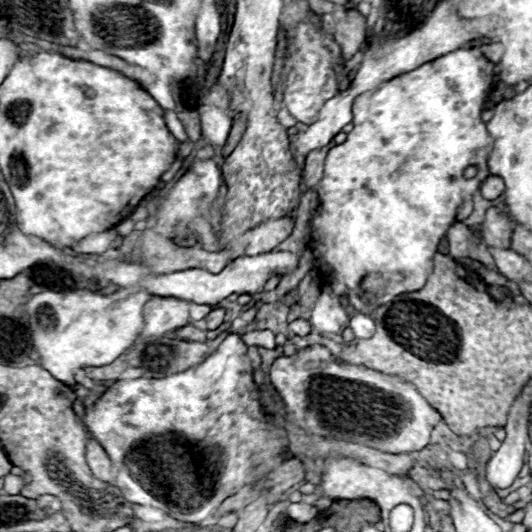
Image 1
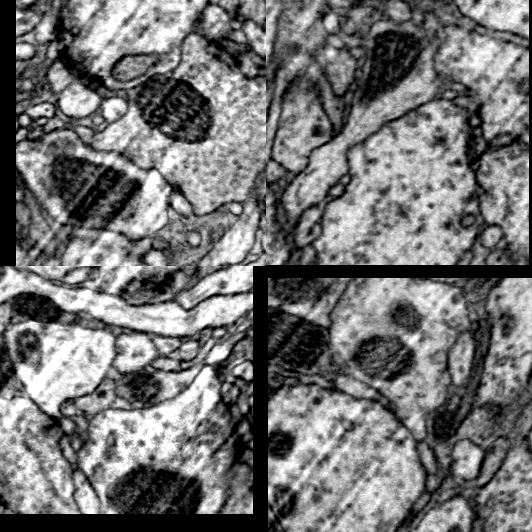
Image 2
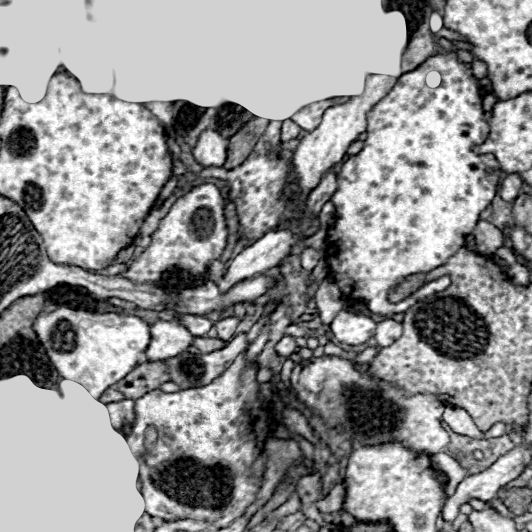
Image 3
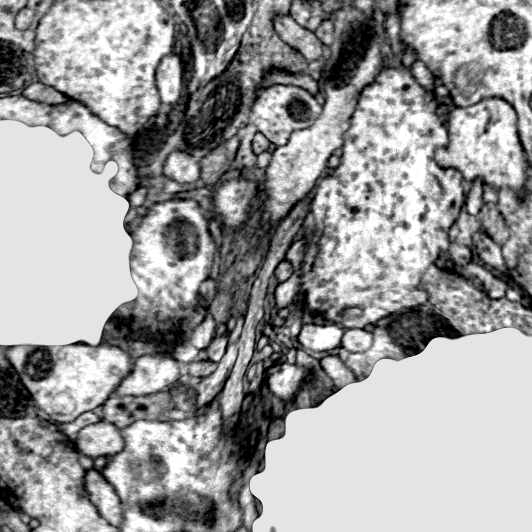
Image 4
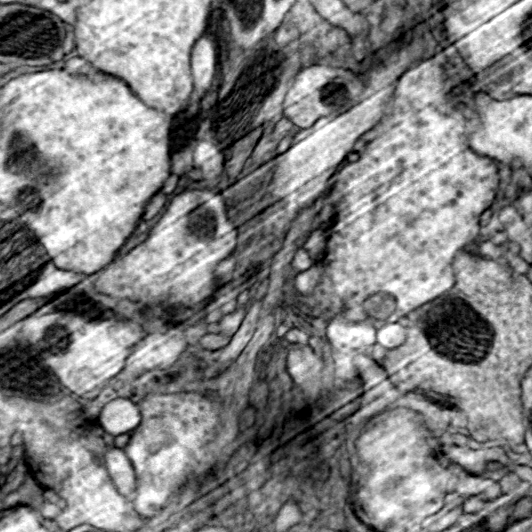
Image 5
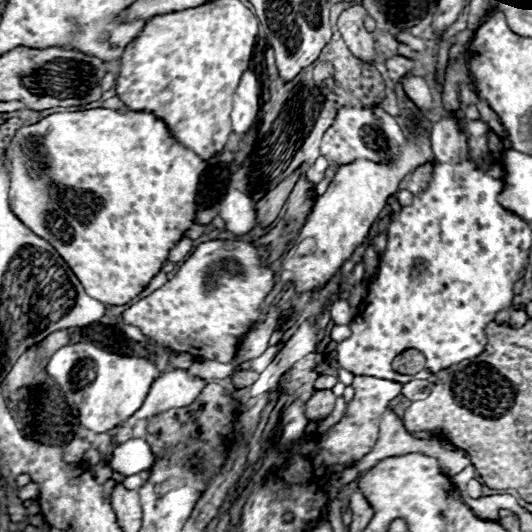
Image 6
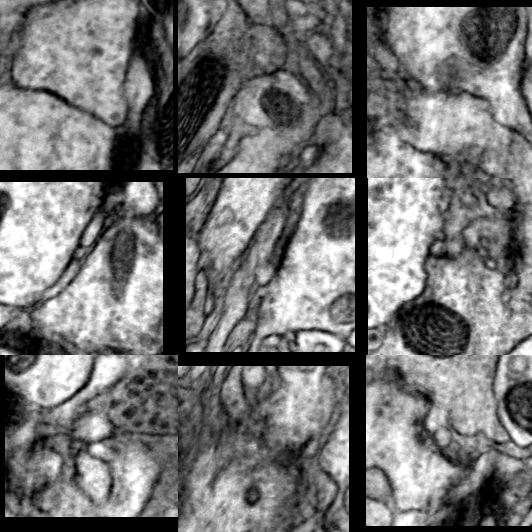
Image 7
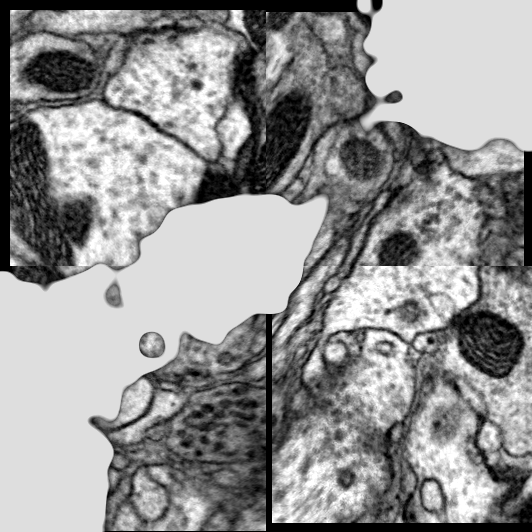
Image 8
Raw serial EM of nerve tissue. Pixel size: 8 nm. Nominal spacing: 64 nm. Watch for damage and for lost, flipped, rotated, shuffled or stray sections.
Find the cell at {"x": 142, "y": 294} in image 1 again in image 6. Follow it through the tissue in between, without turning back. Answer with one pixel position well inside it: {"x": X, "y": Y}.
{"x": 119, "y": 389}

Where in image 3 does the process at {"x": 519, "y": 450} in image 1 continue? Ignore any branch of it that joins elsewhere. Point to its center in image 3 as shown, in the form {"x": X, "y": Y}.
{"x": 485, "y": 486}

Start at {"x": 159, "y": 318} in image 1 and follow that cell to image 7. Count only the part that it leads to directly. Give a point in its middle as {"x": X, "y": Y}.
{"x": 109, "y": 369}

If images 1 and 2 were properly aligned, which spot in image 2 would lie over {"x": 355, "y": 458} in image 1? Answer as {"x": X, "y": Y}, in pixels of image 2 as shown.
{"x": 93, "y": 250}

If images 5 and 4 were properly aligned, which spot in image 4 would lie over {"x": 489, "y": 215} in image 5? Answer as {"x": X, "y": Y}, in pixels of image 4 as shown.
{"x": 456, "y": 230}

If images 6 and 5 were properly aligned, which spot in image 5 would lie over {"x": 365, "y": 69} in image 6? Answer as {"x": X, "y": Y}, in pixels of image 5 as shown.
{"x": 332, "y": 29}

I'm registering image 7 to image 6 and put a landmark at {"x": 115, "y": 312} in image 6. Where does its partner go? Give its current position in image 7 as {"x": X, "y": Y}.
{"x": 25, "y": 314}

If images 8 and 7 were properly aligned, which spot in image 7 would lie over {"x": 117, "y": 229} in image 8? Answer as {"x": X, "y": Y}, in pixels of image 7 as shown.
{"x": 29, "y": 216}

